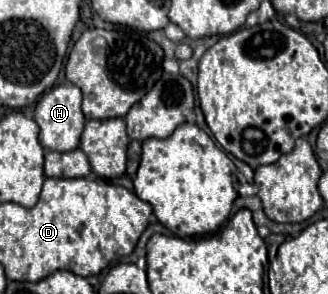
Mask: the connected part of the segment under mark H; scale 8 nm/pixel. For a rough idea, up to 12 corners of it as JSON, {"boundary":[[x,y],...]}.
{"boundary":[[66,82],[36,104],[40,144],[74,150],[84,130],[82,92]]}

